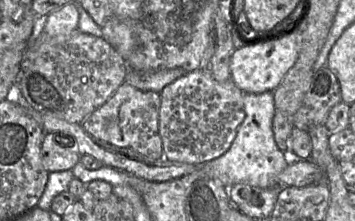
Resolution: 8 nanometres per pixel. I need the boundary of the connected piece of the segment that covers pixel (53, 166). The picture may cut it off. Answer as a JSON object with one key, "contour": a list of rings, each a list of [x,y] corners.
{"contour":[[[45,133],[41,145],[42,162],[45,169],[49,173],[72,170],[73,167],[80,161],[80,157],[81,157],[79,151],[70,151],[64,148],[63,146],[61,146],[56,141],[56,135],[68,136],[61,133]]]}

